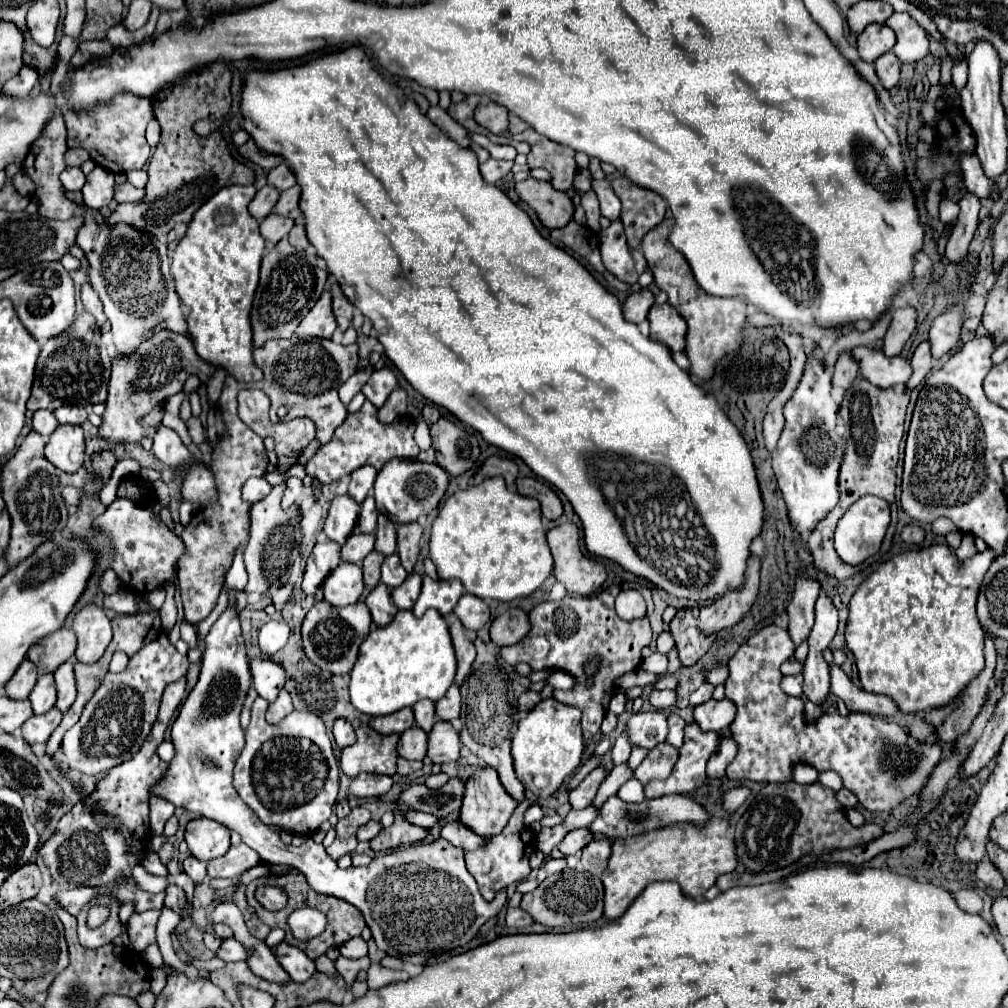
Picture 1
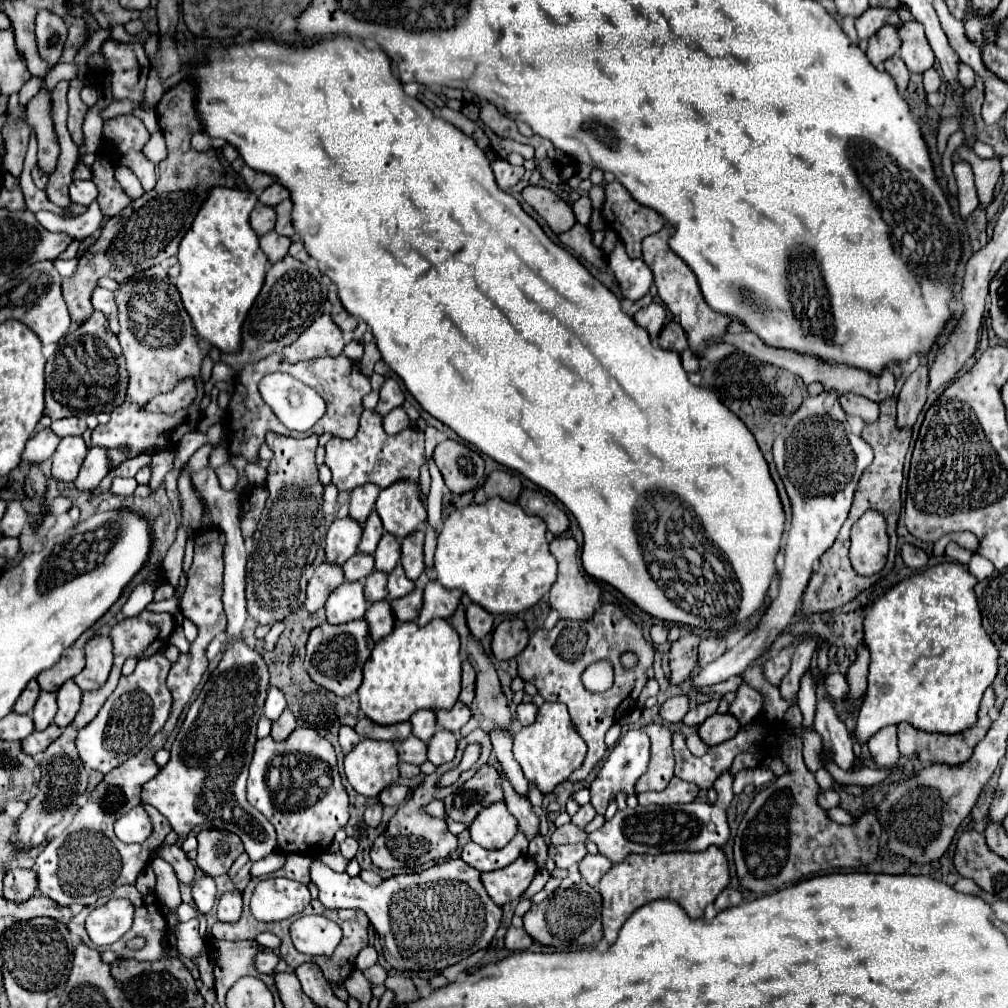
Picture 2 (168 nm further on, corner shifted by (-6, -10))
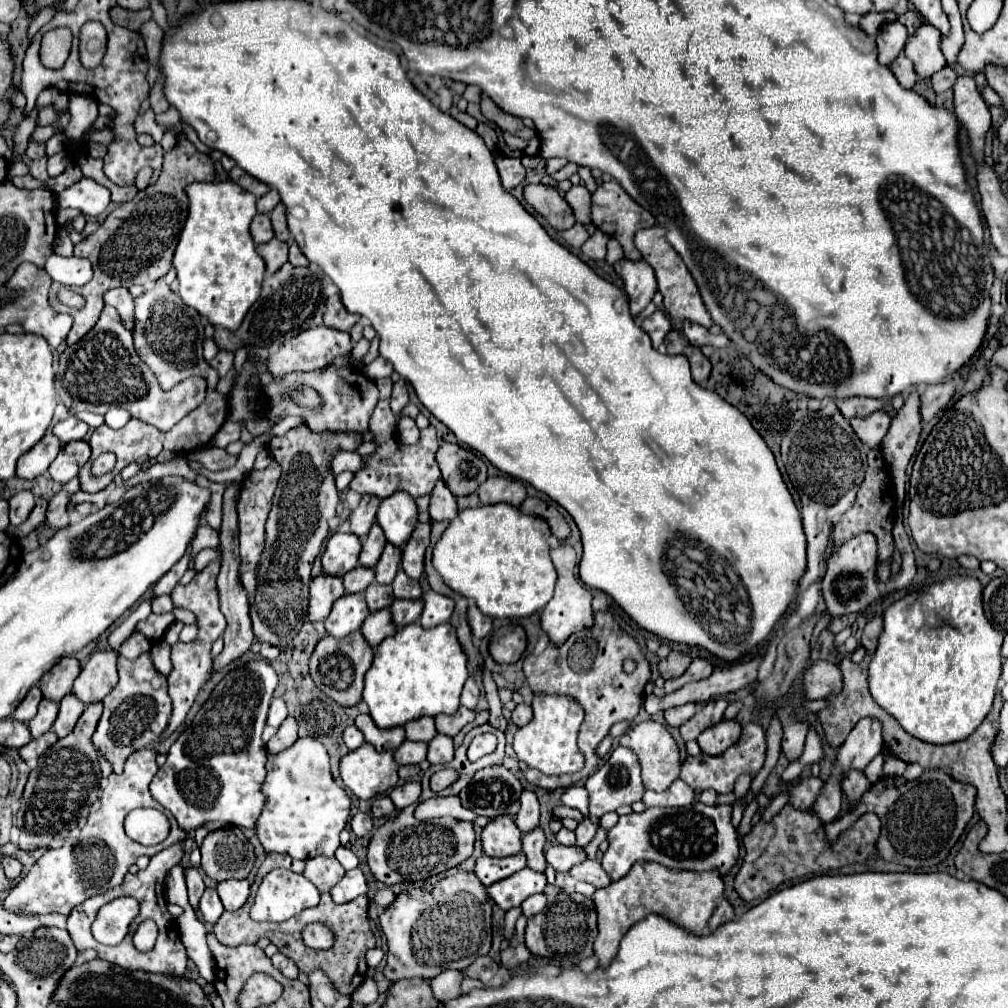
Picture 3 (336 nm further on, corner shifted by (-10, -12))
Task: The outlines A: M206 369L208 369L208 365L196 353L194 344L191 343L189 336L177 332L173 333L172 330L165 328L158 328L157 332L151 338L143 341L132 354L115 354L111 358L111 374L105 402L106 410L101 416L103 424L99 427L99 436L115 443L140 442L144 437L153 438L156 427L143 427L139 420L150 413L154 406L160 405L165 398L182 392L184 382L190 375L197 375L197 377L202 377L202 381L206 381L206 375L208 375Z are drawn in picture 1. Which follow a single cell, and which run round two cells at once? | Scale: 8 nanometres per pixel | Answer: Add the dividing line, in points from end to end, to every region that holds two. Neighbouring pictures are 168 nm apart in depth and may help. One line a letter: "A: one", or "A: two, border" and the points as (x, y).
A: one

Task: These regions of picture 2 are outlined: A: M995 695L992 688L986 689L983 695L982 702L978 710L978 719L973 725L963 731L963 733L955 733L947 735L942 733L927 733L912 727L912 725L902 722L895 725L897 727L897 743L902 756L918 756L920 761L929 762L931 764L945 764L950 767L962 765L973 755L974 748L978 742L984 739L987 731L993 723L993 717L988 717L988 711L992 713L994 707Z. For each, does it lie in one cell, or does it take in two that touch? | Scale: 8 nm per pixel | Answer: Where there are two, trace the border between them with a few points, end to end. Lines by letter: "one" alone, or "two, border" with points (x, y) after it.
A: one

